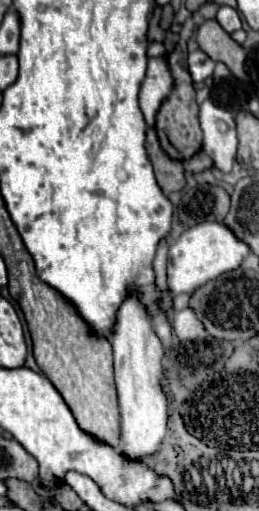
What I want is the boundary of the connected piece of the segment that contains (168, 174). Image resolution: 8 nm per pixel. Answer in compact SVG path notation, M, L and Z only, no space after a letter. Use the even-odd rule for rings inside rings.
M148 127L148 129L146 129L146 153L148 153L148 159L150 159L152 165L154 165L154 175L156 175L158 187L160 187L166 195L184 187L186 179L184 179L182 163L176 161L176 159L172 159L172 157L168 157L168 155L162 151L154 127Z

